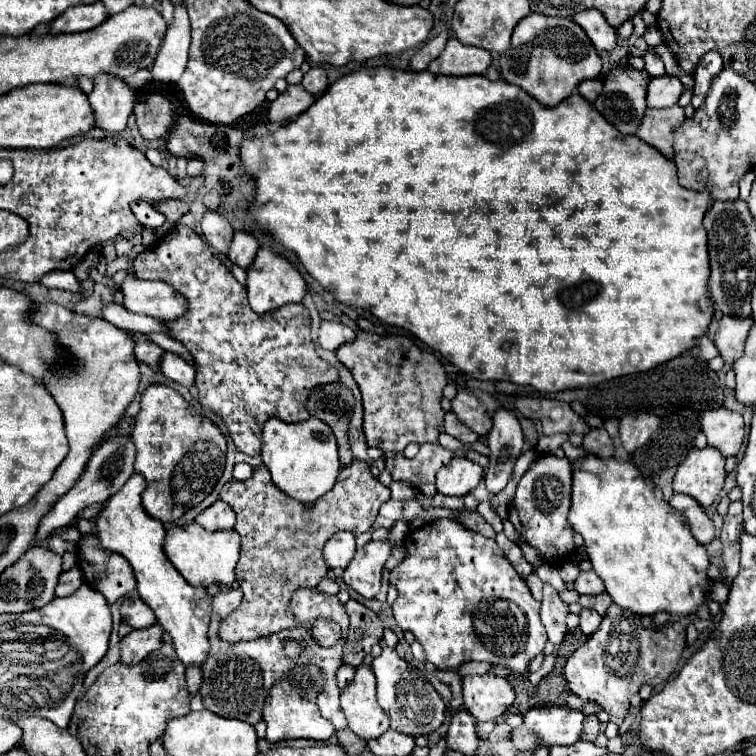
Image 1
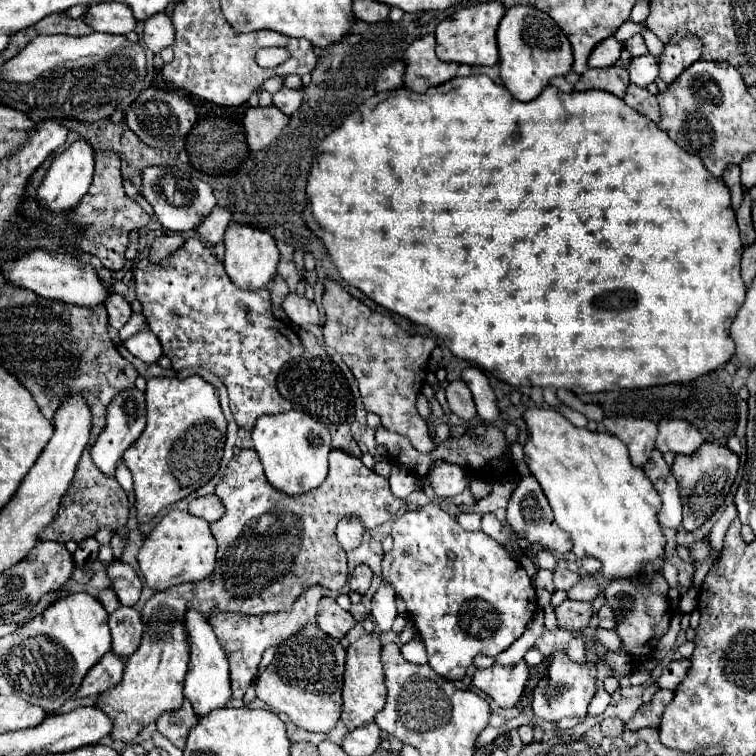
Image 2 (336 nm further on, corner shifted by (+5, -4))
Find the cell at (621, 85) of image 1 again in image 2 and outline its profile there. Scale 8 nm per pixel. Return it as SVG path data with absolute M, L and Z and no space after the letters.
M613 64L609 68L589 68L581 80L575 84L575 90L605 90L619 98L625 96L625 90L629 86L629 72L621 64Z

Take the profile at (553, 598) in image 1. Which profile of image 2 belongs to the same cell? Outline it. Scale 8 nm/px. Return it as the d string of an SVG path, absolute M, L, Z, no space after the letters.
M459 514L457 520L465 530L481 530L481 516L479 514Z

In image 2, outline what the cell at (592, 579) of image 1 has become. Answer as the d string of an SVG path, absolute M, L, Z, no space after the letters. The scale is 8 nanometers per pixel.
M557 568L555 570L555 588L557 590L569 590L579 582L579 574L569 568Z

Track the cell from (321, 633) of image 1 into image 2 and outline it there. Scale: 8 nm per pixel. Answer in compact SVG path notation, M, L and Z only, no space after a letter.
M241 450L239 456L235 456L229 466L225 476L217 484L215 492L227 512L223 514L221 520L211 524L211 532L219 544L217 552L217 566L211 578L205 578L201 582L187 582L183 586L173 586L171 590L165 592L155 592L143 612L143 638L141 646L135 650L135 654L129 656L125 664L125 676L123 680L103 692L97 698L97 708L101 708L109 720L113 722L111 738L131 744L135 736L151 722L155 722L161 714L177 710L185 696L183 696L183 678L187 672L187 662L189 662L189 646L187 646L187 634L183 630L183 614L189 608L195 608L203 612L205 616L211 614L211 610L227 610L227 612L239 612L239 614L267 614L267 612L287 612L293 604L293 600L307 590L309 586L325 586L325 588L343 588L347 582L347 558L343 548L339 546L335 538L335 526L341 518L357 516L366 529L373 529L381 526L383 522L395 518L399 508L403 508L407 502L399 500L391 494L389 482L385 478L379 478L373 470L369 470L361 458L355 458L343 450L331 450L329 454L329 476L323 482L323 486L301 494L301 496L287 496L279 494L275 490L265 474L263 466L259 462L259 456L255 450Z

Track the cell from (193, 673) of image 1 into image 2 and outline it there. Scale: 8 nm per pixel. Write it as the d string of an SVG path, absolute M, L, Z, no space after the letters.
M185 700L179 710L159 716L155 726L157 726L157 732L163 734L165 738L169 738L177 748L185 748L187 734L195 722L197 722L197 718L193 714L193 706L189 700Z

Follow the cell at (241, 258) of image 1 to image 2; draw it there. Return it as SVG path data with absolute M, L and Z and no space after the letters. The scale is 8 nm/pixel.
M215 208L205 220L203 224L197 228L197 232L203 236L203 240L209 244L209 246L215 246L219 242L223 242L223 236L225 236L225 230L231 222L231 214L223 208Z

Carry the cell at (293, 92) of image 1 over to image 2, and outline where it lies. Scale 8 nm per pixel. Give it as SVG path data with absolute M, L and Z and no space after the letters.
M273 104L267 108L261 108L261 106L249 108L243 120L249 148L251 150L267 148L287 124L289 124L289 116L277 110L277 106Z

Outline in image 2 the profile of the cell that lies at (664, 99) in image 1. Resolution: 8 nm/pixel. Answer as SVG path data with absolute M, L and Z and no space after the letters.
M645 54L645 56L639 56L639 58L631 60L629 74L631 74L631 82L633 84L645 88L645 86L649 86L651 82L657 80L659 64L657 64L657 60L651 54Z

